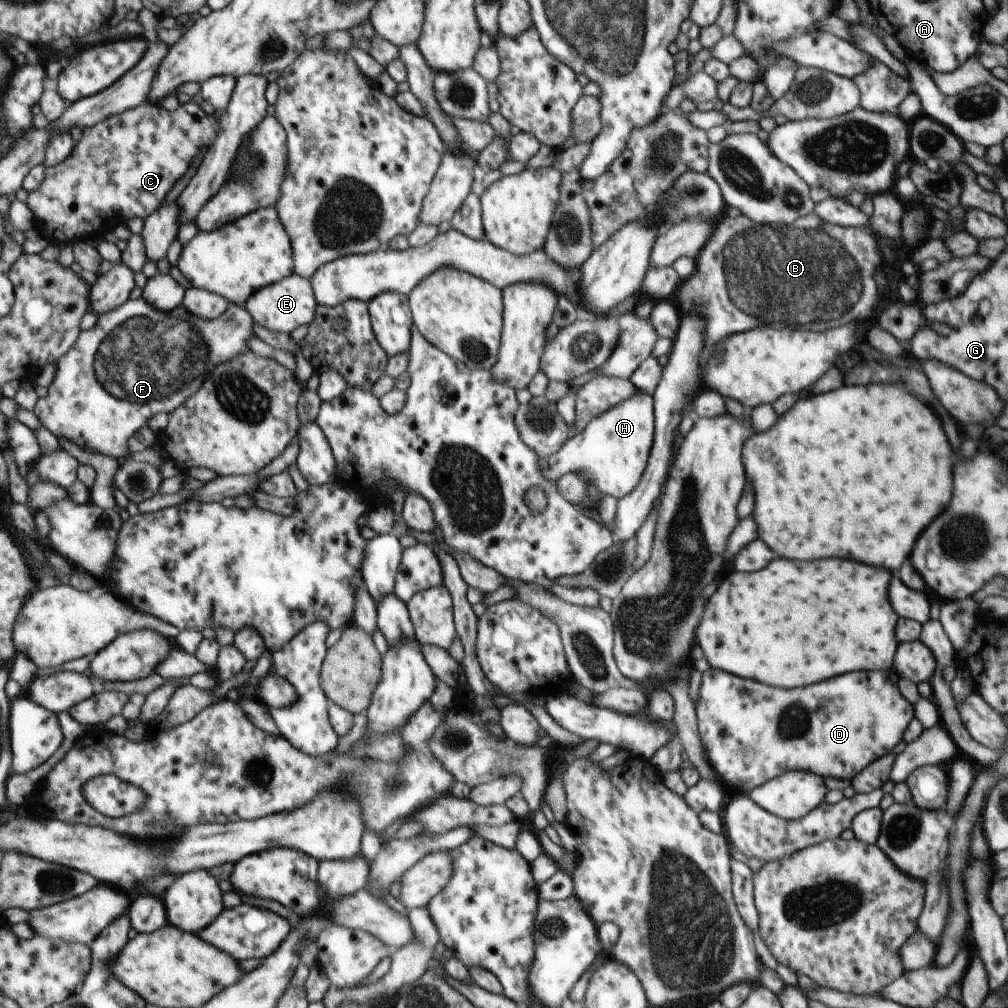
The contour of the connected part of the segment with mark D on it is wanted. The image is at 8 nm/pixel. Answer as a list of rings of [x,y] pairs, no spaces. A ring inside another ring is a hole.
[[[710,667],[710,670],[702,675],[702,684],[700,684],[698,702],[696,702],[695,708],[698,732],[700,732],[700,742],[702,742],[702,746],[704,746],[706,758],[708,758],[708,762],[710,762],[710,766],[714,768],[718,781],[732,786],[736,791],[740,790],[740,793],[749,793],[751,790],[754,790],[754,788],[757,788],[757,786],[765,785],[766,782],[770,782],[773,778],[790,771],[806,771],[812,772],[812,774],[827,777],[832,776],[836,779],[851,781],[857,774],[860,774],[866,766],[884,757],[884,754],[888,754],[888,752],[902,740],[902,734],[906,732],[906,729],[908,729],[909,725],[913,722],[914,710],[912,710],[912,704],[908,704],[908,702],[902,698],[902,694],[898,692],[898,686],[896,686],[898,680],[896,680],[896,678],[898,678],[898,676],[896,676],[896,672],[894,672],[893,668],[888,670],[875,670],[872,672],[852,672],[852,674],[842,674],[842,678],[832,678],[832,680],[820,682],[820,684],[784,690],[784,688],[772,688],[772,686],[754,682],[754,680],[744,680],[744,678],[738,678],[738,676],[732,676],[732,674],[726,674],[726,672],[722,672],[722,670],[716,670],[716,668]]]

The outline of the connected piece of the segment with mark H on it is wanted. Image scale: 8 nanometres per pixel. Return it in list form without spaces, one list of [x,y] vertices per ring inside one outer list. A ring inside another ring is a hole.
[[[638,391],[632,398],[594,418],[582,432],[570,437],[560,452],[541,458],[541,471],[546,478],[555,481],[568,473],[586,476],[600,494],[624,498],[641,484],[652,456],[655,436],[656,405],[653,395]]]

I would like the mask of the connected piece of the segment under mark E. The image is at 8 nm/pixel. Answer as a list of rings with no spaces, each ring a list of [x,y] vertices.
[[[294,273],[290,278],[285,278],[278,284],[273,284],[258,290],[245,307],[254,315],[254,318],[260,325],[267,326],[270,330],[292,334],[298,328],[313,324],[318,318],[318,302],[314,284],[309,278]]]

